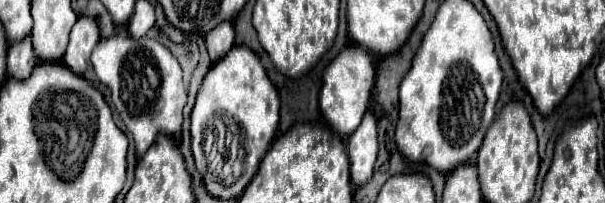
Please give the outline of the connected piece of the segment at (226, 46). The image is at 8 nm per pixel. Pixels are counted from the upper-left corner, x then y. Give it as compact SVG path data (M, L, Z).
M223 21L215 29L211 29L211 33L205 35L205 41L207 41L209 57L213 63L219 61L223 55L227 55L235 41L235 31L233 31L231 21Z

